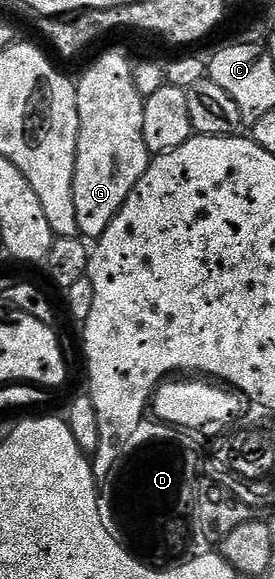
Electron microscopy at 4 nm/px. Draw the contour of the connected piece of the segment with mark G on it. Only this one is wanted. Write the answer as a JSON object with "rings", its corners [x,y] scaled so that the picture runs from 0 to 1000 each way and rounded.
{"rings":[[[396,88],[385,95],[367,95],[309,124],[298,126],[295,136],[276,138],[280,147],[280,180],[287,181],[287,244],[280,245],[280,269],[273,271],[273,375],[287,380],[287,401],[313,415],[349,416],[364,413],[375,402],[389,402],[389,389],[404,389],[404,382],[418,382],[418,375],[433,368],[433,361],[447,361],[447,354],[462,347],[462,340],[476,340],[476,333],[491,326],[502,313],[527,304],[527,294],[542,288],[549,273],[535,257],[535,244],[520,244],[520,188],[527,187],[527,173],[505,161],[498,152],[498,133],[491,128],[487,104],[469,104],[440,88]]]}

